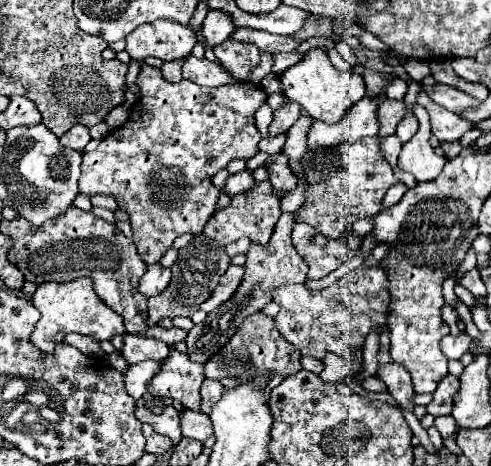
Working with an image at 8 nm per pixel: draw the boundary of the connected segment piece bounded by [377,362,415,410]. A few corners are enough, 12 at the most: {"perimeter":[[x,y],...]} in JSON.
{"perimeter":[[393,362],[379,366],[377,376],[387,384],[399,406],[413,410],[409,372]]}

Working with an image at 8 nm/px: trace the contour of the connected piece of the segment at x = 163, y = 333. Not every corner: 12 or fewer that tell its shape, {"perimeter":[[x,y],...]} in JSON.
{"perimeter":[[159,325],[139,335],[157,338],[168,345],[185,340],[187,331]]}

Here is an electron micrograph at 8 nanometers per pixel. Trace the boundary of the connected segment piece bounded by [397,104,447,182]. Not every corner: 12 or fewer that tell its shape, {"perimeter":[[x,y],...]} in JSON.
{"perimeter":[[415,104],[419,132],[403,144],[397,166],[417,182],[435,180],[447,158],[429,144],[425,108]]}

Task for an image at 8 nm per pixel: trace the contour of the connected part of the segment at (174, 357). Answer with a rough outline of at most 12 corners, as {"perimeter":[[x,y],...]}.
{"perimeter":[[173,350],[151,396],[199,410],[203,366]]}

